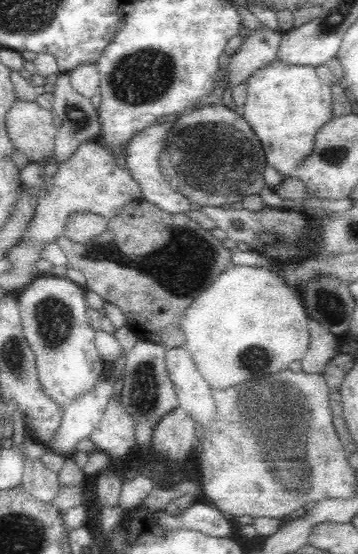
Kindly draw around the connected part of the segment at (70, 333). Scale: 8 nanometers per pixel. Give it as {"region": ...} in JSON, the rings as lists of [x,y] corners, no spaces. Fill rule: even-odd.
{"region":[[[40,274],[18,295],[22,331],[37,362],[42,387],[61,408],[75,397],[91,391],[103,370],[103,360],[95,346],[95,331],[86,317],[86,290],[65,276]]]}

